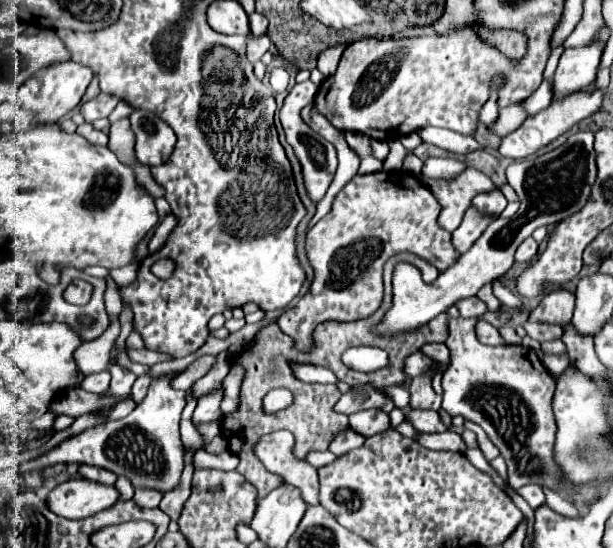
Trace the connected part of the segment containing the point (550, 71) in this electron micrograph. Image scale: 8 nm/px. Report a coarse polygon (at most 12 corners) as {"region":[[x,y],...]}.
{"region":[[563,45],[555,47],[543,73],[544,80],[553,80]]}

